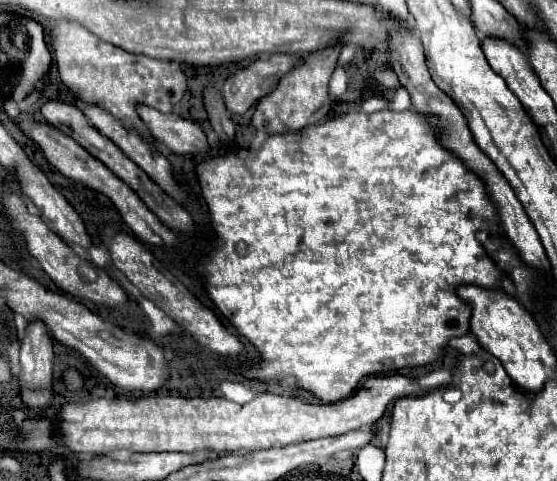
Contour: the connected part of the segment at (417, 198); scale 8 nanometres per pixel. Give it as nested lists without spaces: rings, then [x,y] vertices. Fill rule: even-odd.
[[[413,108],[405,112],[383,110],[373,114],[345,112],[317,126],[309,126],[301,138],[267,138],[257,154],[247,152],[247,156],[241,158],[237,152],[231,152],[211,158],[197,166],[197,176],[217,234],[217,248],[199,270],[205,274],[209,298],[223,312],[223,316],[235,324],[235,328],[247,336],[251,344],[255,344],[261,354],[259,366],[243,370],[247,378],[283,380],[285,376],[295,376],[305,390],[313,392],[325,402],[347,398],[353,394],[357,384],[371,374],[417,368],[443,358],[451,338],[459,338],[469,332],[471,304],[459,298],[457,288],[467,284],[481,288],[503,288],[503,278],[507,278],[507,274],[501,272],[501,266],[489,258],[479,240],[481,232],[489,236],[503,234],[497,204],[491,200],[487,184],[473,170],[469,170],[459,156],[439,142],[439,130],[435,130],[425,114],[419,114]],[[455,206],[463,206],[467,210],[455,216]]]

